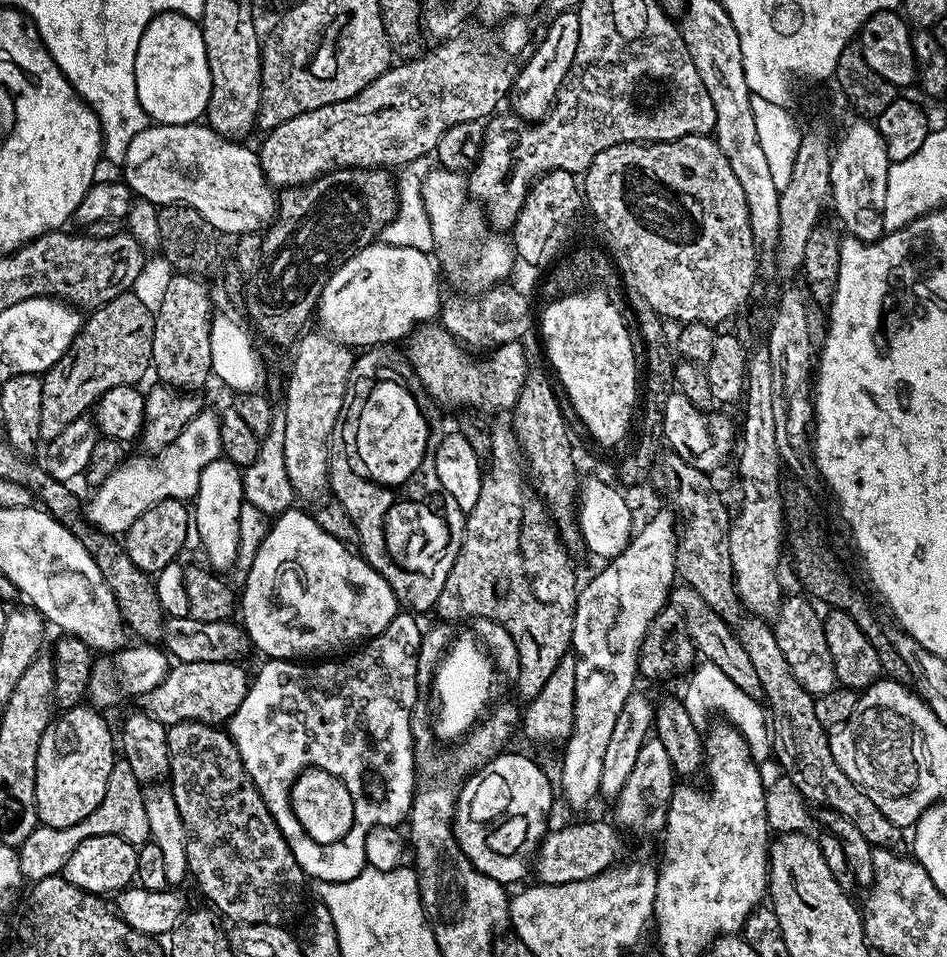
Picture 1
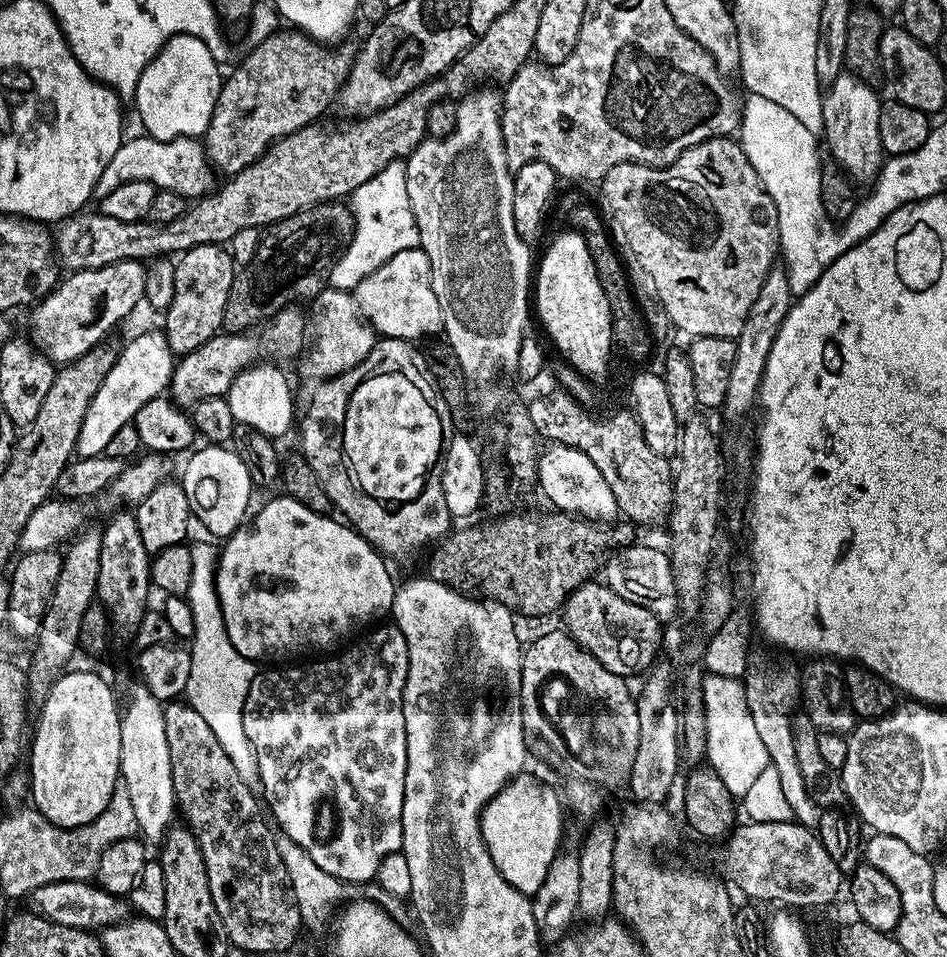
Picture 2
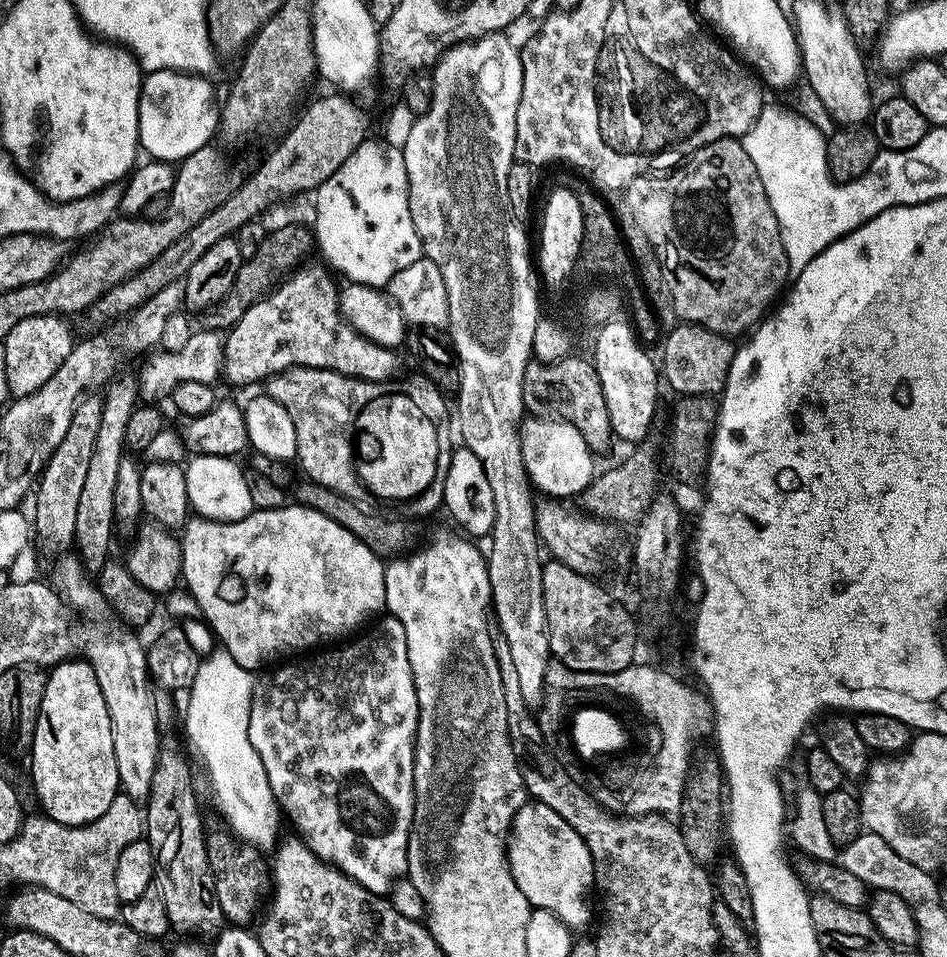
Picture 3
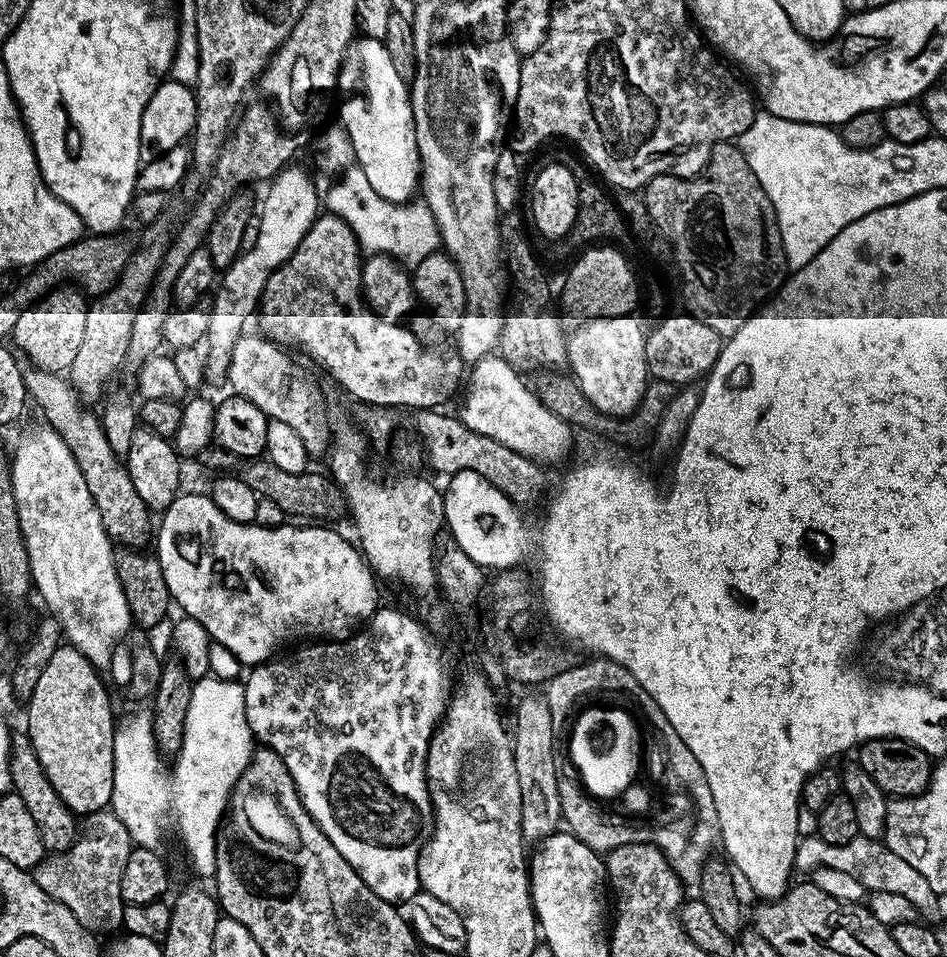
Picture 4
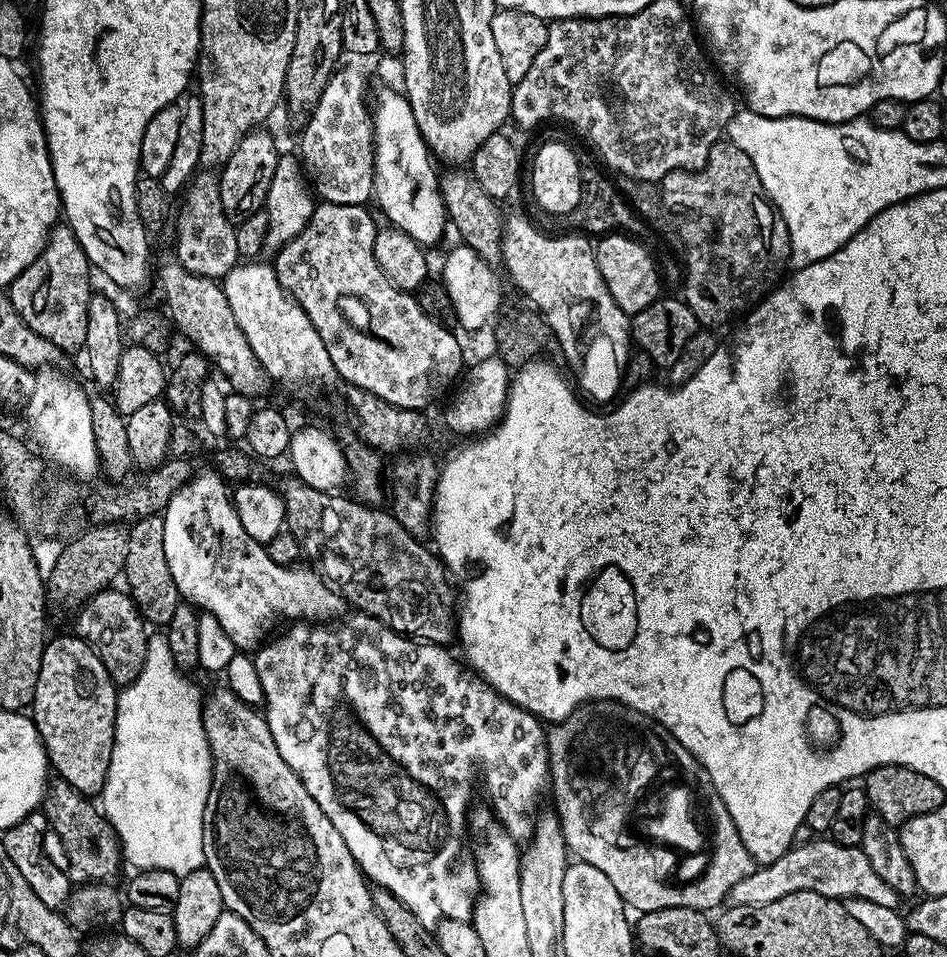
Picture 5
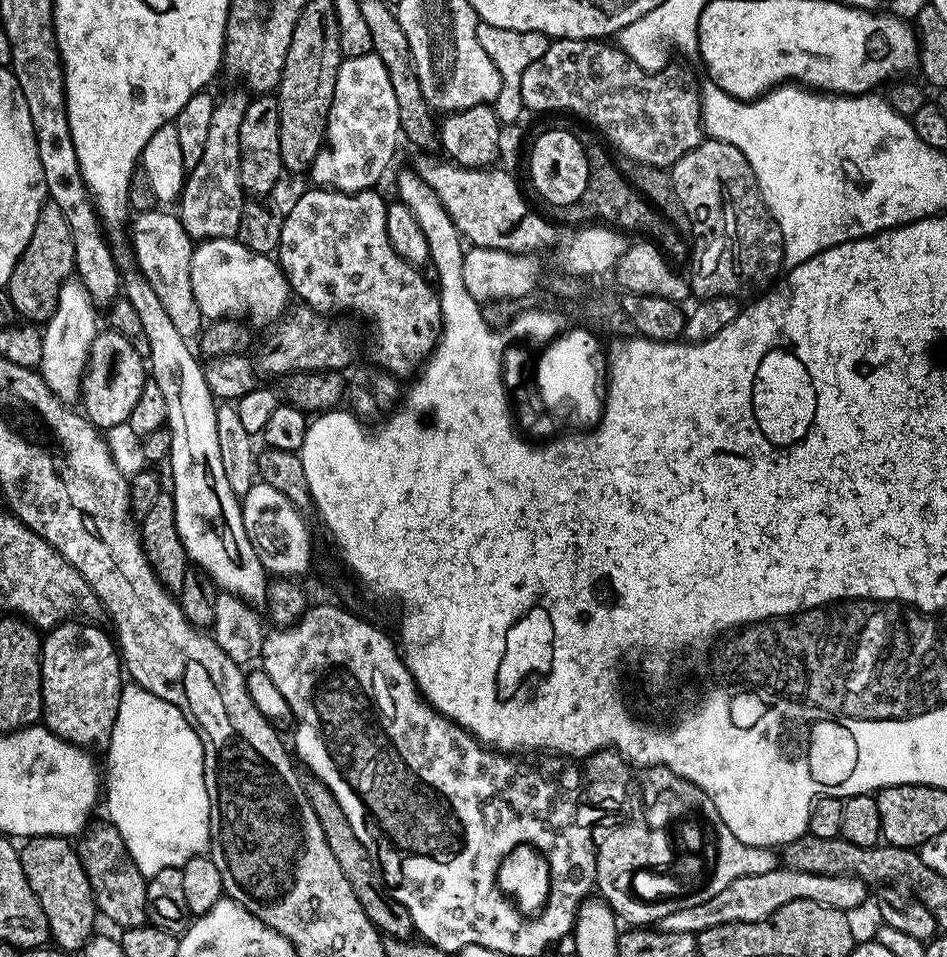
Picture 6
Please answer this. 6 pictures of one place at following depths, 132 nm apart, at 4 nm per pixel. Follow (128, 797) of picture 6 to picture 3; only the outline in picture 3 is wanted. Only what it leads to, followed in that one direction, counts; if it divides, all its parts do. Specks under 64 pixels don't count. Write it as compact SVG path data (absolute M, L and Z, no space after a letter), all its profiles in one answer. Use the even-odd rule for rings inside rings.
M212 651L201 659L192 687L187 689L188 717L184 728L188 731L187 743L196 747L208 771L208 784L216 799L216 808L224 815L225 822L232 824L231 831L241 841L260 850L272 850L278 844L276 827L280 824L281 813L266 778L266 766L262 766L262 758L258 758L258 750L254 750L248 733L253 683L253 673L238 666L228 652Z

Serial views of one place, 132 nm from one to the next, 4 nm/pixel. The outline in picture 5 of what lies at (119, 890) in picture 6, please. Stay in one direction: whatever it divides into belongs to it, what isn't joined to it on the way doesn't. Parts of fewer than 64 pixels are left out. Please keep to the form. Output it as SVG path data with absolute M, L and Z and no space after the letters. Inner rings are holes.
M59 778L53 779L44 793L42 811L48 820L51 835L56 835L64 847L64 856L68 859L68 878L76 886L115 881L115 876L120 872L120 864L122 865L120 839L103 811L97 805L95 808L92 803L84 793L74 790L74 786Z

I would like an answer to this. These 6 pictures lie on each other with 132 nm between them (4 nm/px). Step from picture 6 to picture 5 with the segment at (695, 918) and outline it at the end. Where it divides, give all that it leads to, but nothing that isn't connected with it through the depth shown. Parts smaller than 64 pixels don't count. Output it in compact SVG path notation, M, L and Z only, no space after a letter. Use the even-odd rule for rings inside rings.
M812 838L809 844L797 843L769 864L757 866L753 873L731 886L727 903L731 906L766 906L794 894L798 890L810 890L823 896L829 896L843 902L846 899L865 899L868 902L880 902L882 898L893 895L890 886L874 874L870 858L861 848L847 848L831 838Z

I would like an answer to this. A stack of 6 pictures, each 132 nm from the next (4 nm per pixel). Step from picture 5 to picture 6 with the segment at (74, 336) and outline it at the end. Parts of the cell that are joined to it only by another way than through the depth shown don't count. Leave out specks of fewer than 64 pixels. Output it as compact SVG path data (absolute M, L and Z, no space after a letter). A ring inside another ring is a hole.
M45 202L38 214L34 234L30 234L30 242L26 242L26 250L22 250L22 258L18 258L6 285L13 309L19 315L21 312L25 321L47 322L56 309L60 288L73 275L75 266L74 238L70 234L70 226L57 204Z

